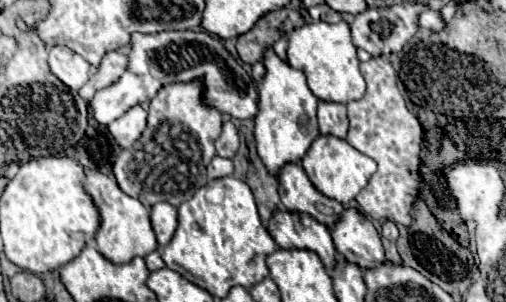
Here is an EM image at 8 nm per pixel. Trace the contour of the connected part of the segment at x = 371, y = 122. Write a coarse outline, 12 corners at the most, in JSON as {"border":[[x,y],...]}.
{"border":[[384,56],[348,104],[348,142],[378,170],[364,216],[410,224],[424,130]]}

